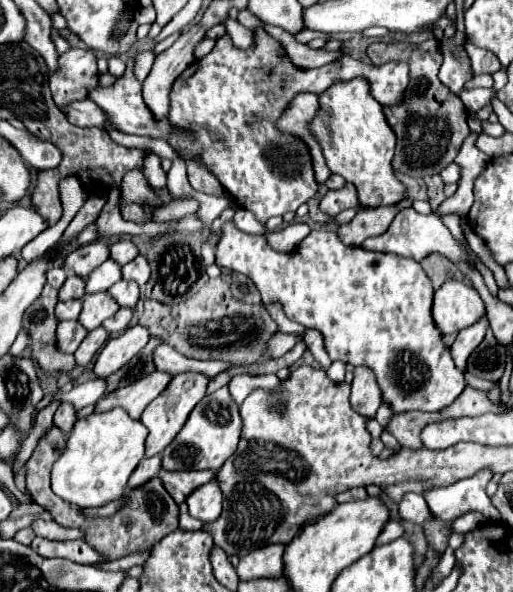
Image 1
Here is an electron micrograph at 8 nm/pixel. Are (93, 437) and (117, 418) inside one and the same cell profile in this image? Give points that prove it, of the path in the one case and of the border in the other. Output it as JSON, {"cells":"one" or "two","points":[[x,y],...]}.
{"cells":"one","points":[[93,431]]}

